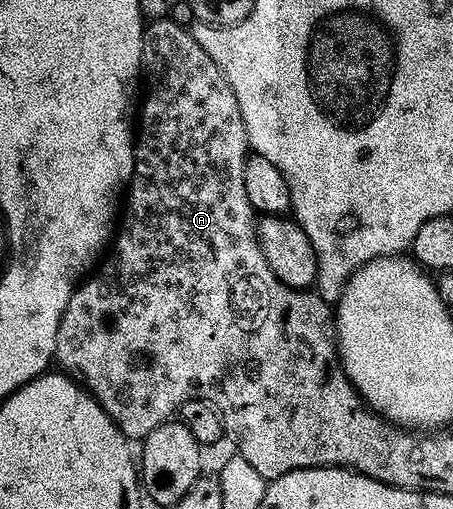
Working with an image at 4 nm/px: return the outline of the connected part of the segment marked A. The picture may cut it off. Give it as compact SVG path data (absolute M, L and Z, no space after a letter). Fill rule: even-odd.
M153 19L144 26L141 63L144 80L149 80L149 90L146 93L144 90L139 105L139 132L133 147L133 176L129 178L119 228L107 256L96 272L86 276L77 286L61 316L55 354L56 364L61 364L58 365L60 372L88 389L127 439L144 439L161 424L168 422L188 401L207 401L217 408L224 432L237 448L234 449L236 456L255 467L263 478L287 475L287 471L296 469L326 467L352 469L354 473L369 477L369 417L373 410L365 404L341 368L341 358L335 348L335 321L331 316L330 302L324 301L315 291L288 289L271 271L271 267L267 267L267 259L263 259L263 251L257 241L255 214L243 188L243 167L251 150L235 91L231 91L223 71L215 59L211 59L211 55L199 47L192 32L168 19Z

